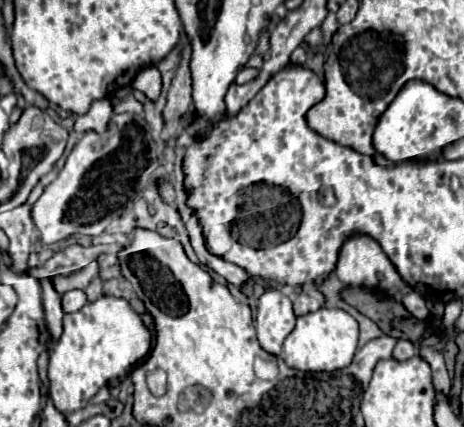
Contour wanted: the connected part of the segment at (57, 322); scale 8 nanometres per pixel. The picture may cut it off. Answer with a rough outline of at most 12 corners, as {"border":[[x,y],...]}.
{"border":[[42,279],[42,305],[50,335],[58,339],[64,317],[62,295]]}

